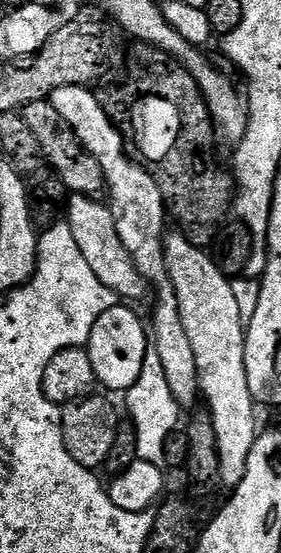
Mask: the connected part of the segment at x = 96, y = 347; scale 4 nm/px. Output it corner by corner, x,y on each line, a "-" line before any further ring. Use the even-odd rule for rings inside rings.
113,305
106,306
105,310
101,312
100,315
96,316
93,321
93,327
90,331
87,333
87,350
89,353
89,356
91,357
91,363
95,365
95,373
97,374
97,382
100,384
102,388
106,392
109,391
120,391
120,393
126,393
131,389
132,386
135,385
137,381
139,381
140,374
143,373
144,369
144,359
147,357
149,352
151,351
151,335
150,332
147,330
147,323
145,320
145,323
143,320
140,319
139,316
136,315
135,312
132,311
132,306
129,305
121,305
125,307
113,307

